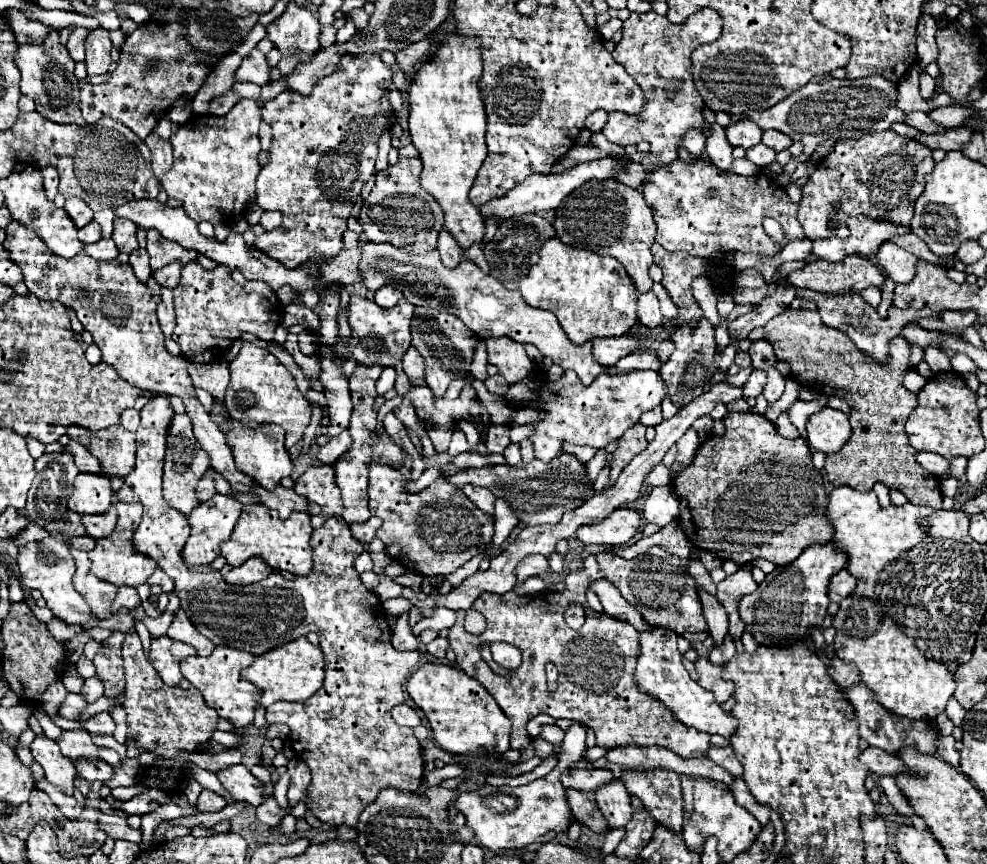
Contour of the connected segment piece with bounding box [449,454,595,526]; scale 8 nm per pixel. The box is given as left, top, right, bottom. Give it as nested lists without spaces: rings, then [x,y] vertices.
[[[561,454],[559,458],[555,458],[555,462],[533,460],[529,464],[519,462],[517,466],[497,464],[487,468],[465,468],[449,476],[449,482],[457,488],[463,488],[465,484],[473,484],[473,486],[483,486],[491,490],[497,498],[503,498],[505,502],[509,502],[517,518],[521,522],[527,522],[529,526],[555,524],[561,520],[561,516],[567,510],[579,508],[583,502],[587,502],[587,498],[595,494],[593,484],[587,478],[585,466],[571,454]]]

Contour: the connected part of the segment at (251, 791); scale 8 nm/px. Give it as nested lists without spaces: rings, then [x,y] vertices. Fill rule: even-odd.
[[[243,764],[219,770],[217,778],[233,794],[237,802],[259,806],[265,802],[265,798],[273,796],[273,782],[261,784],[255,776],[251,776],[251,772]]]

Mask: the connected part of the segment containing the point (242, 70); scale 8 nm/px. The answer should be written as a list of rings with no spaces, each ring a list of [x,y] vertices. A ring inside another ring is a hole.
[[[253,48],[249,56],[243,58],[241,66],[235,70],[235,82],[253,82],[257,86],[265,86],[269,80],[271,68],[267,66],[265,54]]]

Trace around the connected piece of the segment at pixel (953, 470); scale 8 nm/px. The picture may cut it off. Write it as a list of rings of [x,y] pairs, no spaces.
[[[953,458],[949,472],[943,474],[943,476],[939,476],[939,478],[957,478],[959,480],[959,478],[963,478],[965,468],[967,468],[967,458]]]

